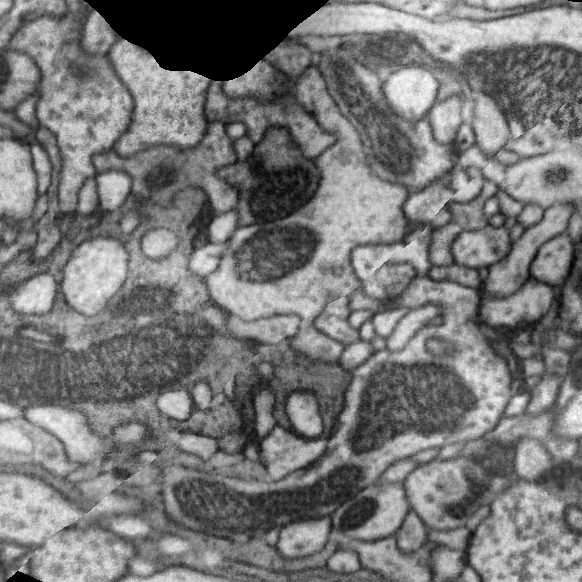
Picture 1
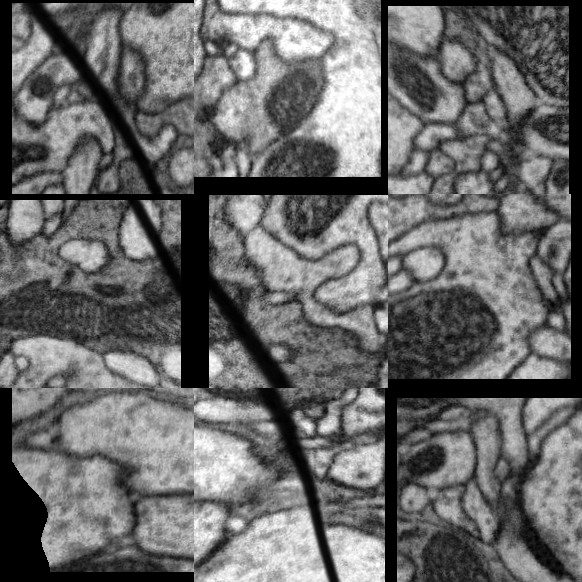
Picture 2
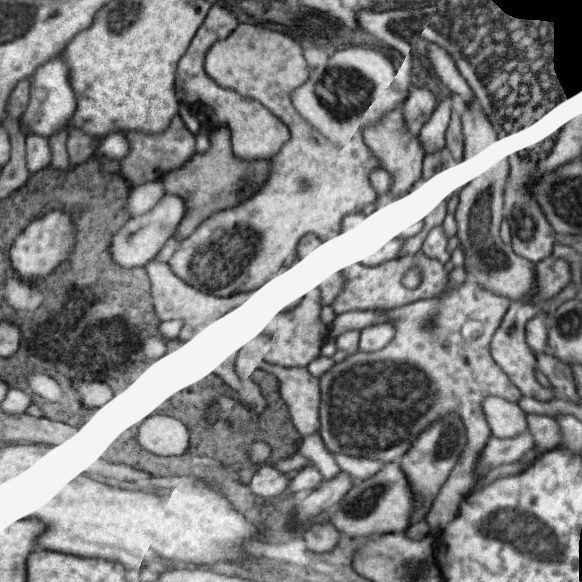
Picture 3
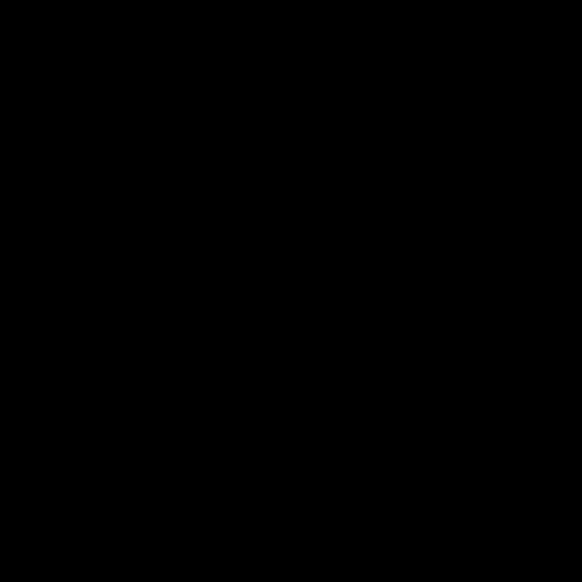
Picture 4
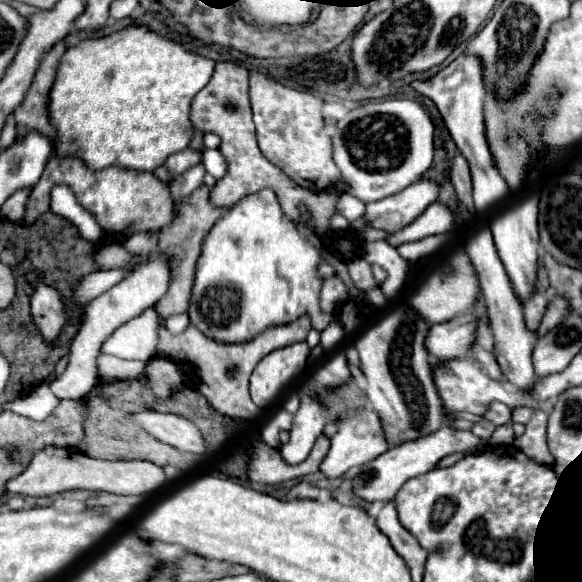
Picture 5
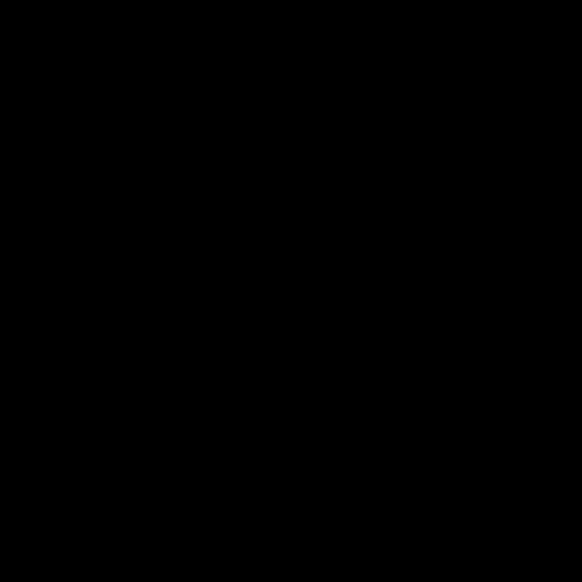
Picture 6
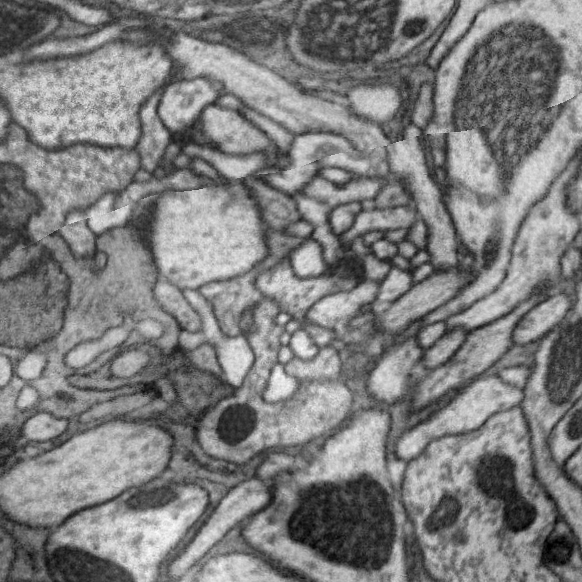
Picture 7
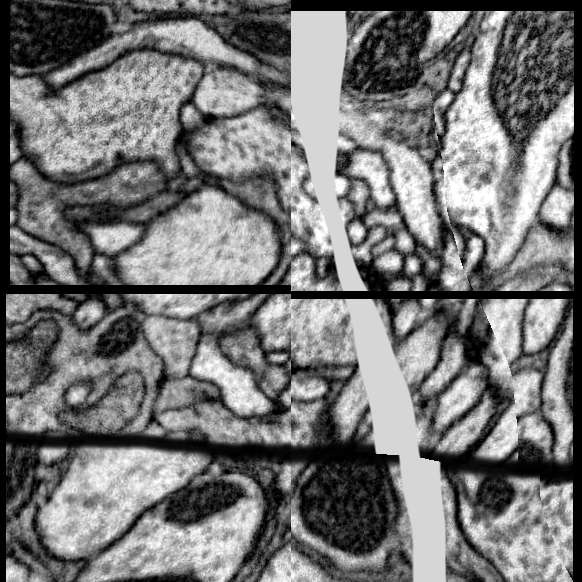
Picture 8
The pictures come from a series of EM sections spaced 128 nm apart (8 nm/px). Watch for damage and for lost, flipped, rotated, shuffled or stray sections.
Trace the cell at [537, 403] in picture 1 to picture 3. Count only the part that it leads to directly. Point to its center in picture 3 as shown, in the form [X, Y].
[536, 331]

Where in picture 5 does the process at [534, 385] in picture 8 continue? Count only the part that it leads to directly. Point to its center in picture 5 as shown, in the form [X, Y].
[388, 475]

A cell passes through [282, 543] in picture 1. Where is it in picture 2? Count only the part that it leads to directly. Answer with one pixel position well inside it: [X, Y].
[361, 467]

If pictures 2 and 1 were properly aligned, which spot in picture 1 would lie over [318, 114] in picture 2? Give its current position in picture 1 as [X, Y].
[296, 213]

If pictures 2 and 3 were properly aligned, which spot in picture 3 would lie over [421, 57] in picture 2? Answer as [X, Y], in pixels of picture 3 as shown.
[392, 94]

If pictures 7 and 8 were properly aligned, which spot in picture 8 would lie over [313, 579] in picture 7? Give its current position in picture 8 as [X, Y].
[322, 568]

